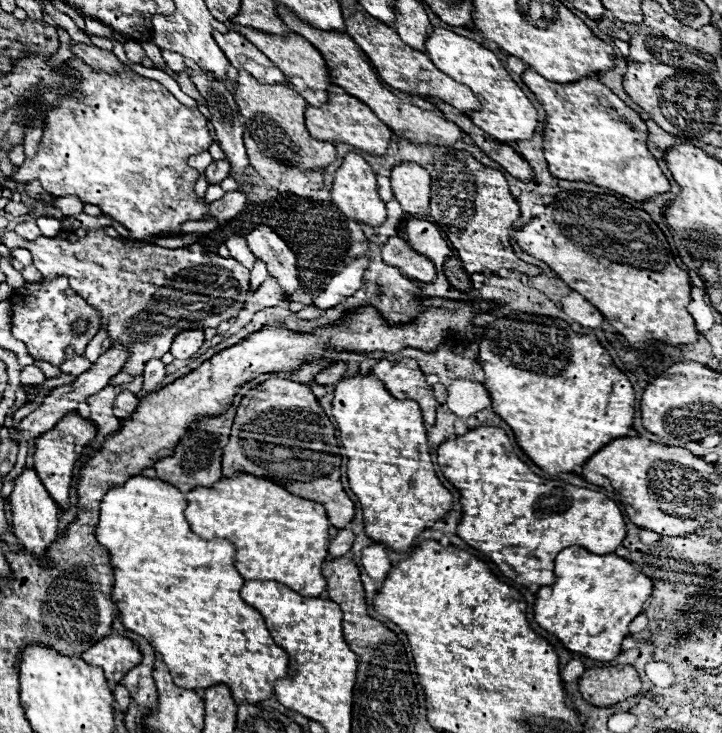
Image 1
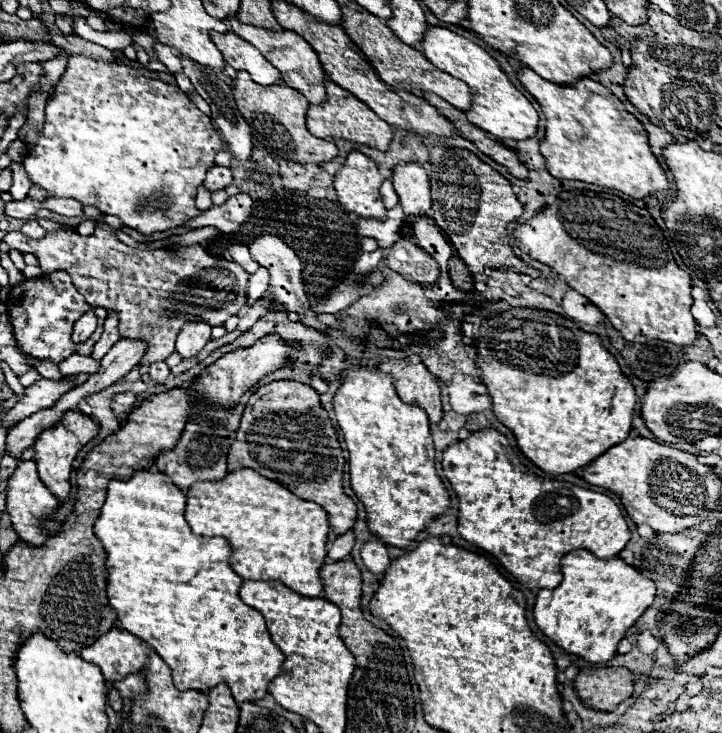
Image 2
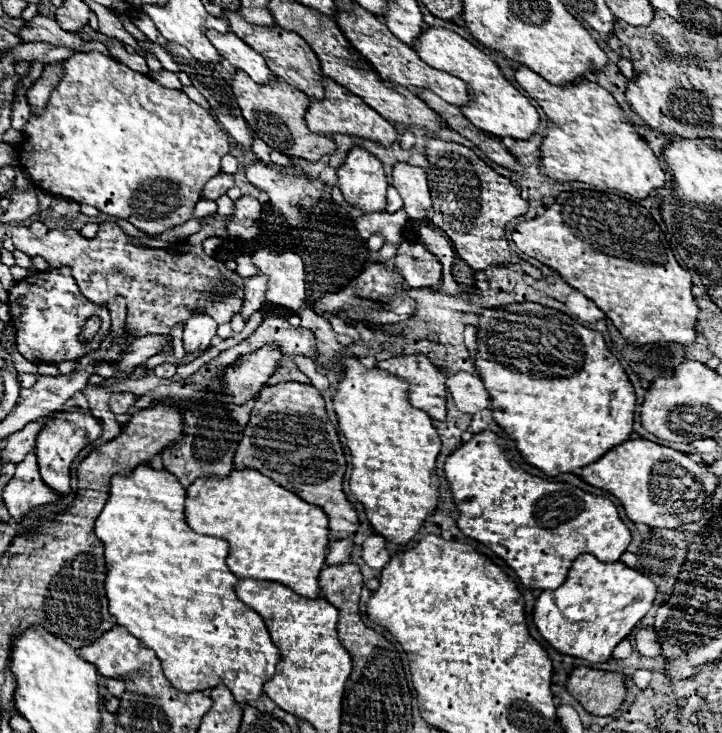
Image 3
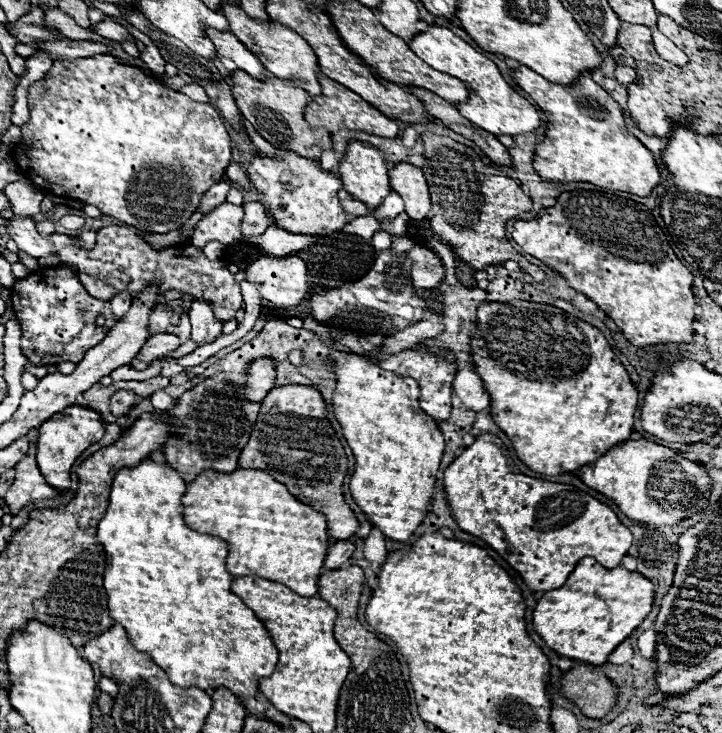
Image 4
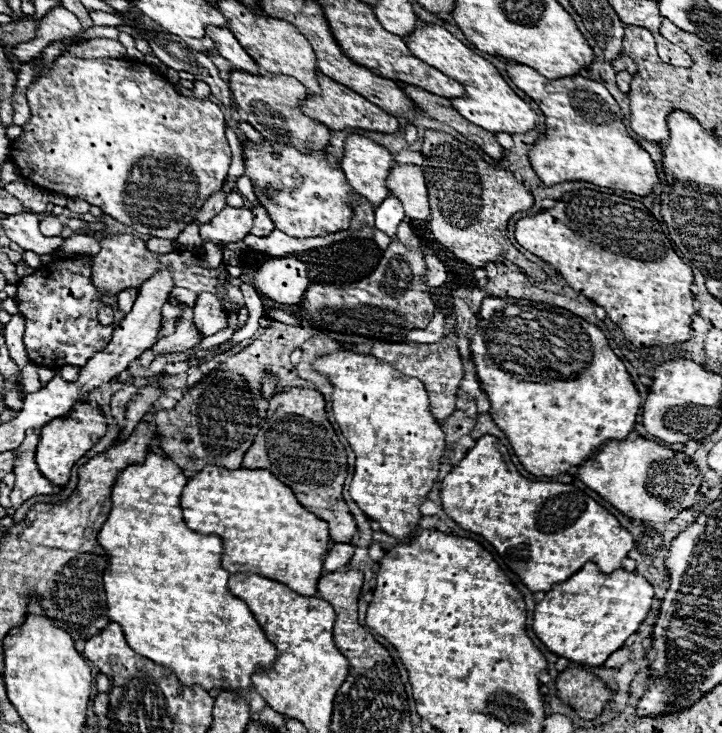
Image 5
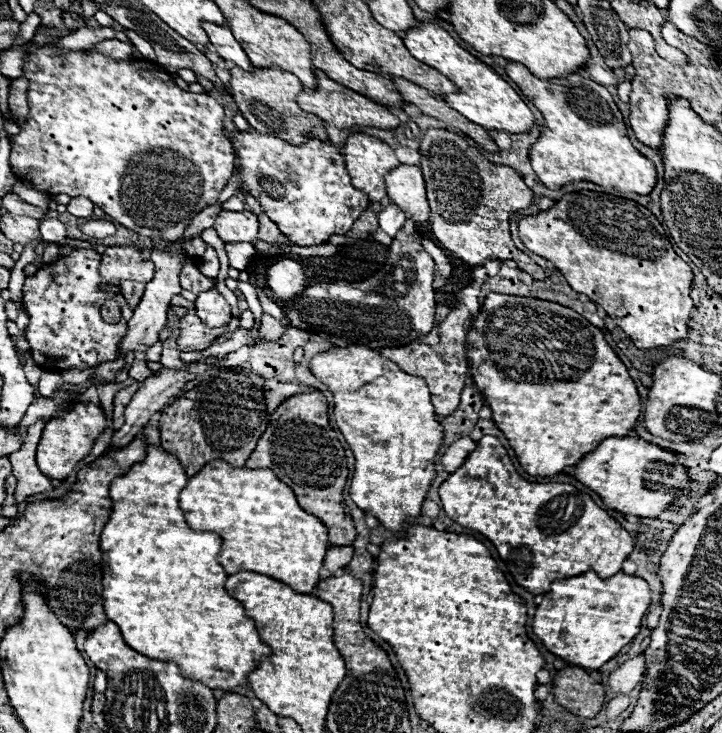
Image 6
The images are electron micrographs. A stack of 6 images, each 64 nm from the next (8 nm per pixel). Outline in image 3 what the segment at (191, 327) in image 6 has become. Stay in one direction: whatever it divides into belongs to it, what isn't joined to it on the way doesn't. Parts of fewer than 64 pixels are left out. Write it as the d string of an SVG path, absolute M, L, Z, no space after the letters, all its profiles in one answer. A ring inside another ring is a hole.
M142 336L130 344L130 350L126 352L124 360L120 360L112 366L116 366L124 374L132 372L136 366L146 364L148 358L156 356L162 346L166 346L166 336Z

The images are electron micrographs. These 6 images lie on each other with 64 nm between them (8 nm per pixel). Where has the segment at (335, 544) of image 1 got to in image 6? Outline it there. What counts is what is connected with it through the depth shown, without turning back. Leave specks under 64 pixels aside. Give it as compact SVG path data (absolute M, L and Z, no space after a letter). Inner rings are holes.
M332 546L328 552L326 552L326 558L324 558L324 568L330 570L332 574L340 572L350 560L352 560L352 546Z

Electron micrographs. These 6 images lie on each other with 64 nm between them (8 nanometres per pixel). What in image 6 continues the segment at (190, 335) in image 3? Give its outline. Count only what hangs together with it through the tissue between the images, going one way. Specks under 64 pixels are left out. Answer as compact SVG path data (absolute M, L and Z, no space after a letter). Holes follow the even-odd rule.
M216 286L206 290L206 292L200 292L194 304L196 304L196 314L210 328L218 328L218 326L232 320L232 308L224 300L224 296L218 292Z

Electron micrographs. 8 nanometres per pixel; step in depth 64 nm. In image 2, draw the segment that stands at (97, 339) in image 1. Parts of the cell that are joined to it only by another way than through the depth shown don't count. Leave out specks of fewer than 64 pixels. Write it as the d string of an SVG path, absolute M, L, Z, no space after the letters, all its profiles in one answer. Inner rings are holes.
M112 312L112 314L108 316L106 324L104 324L104 334L102 334L102 338L96 342L96 346L94 346L94 350L92 350L92 358L94 358L94 360L102 360L102 358L108 354L108 350L110 350L118 340L122 340L122 336L118 334L118 314Z

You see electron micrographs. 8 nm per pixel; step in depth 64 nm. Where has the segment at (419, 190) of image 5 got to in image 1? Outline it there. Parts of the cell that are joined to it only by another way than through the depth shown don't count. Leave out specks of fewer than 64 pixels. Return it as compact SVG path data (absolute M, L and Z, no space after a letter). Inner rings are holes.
M402 162L392 168L392 190L406 214L428 214L430 174L416 162Z

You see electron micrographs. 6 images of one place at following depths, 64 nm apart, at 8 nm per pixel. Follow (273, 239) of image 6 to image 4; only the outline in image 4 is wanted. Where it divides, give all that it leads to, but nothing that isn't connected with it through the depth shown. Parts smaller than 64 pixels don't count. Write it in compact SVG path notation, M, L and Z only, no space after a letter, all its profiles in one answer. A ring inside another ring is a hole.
M248 202L244 204L246 210L246 220L242 224L242 234L244 236L260 236L266 232L266 228L270 226L266 210L260 202Z

